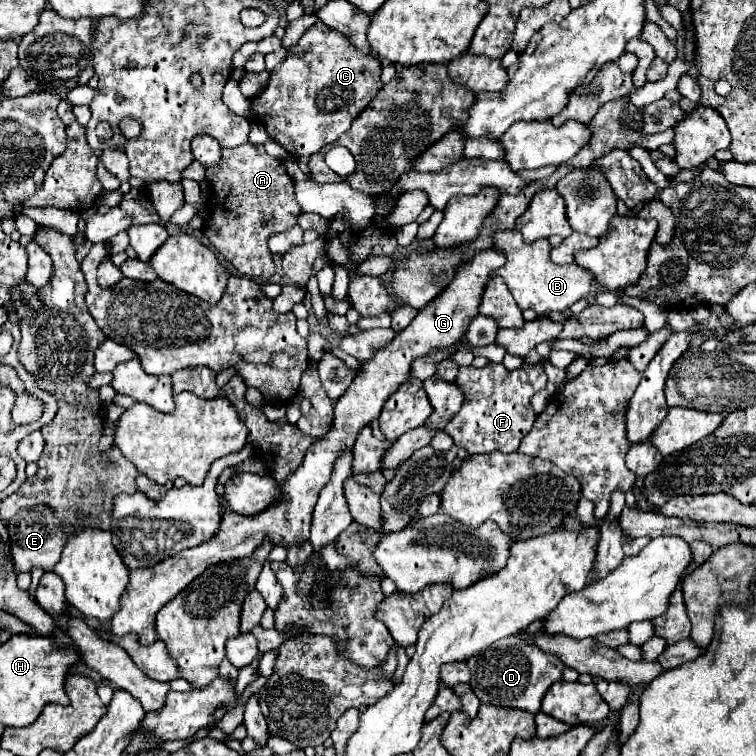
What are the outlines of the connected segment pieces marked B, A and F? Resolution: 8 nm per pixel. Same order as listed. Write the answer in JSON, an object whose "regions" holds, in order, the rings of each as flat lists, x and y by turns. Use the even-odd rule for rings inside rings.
{"regions":[[[505,230,495,234,495,248,503,250,507,256,507,262,497,270,497,275,501,276,509,286,521,310,533,308,539,316,547,316,551,312,565,312,577,300,581,300,593,284,593,274,579,268,577,264,569,264,569,266,551,264,549,260,551,246,547,240,537,240,533,244,527,244,523,242,521,232]],[[247,142,237,148,221,148,219,164,207,168,207,182,209,202,203,234,241,276,267,282,275,274,267,240,277,232,291,230,301,214,293,180,287,176,283,162,269,156,263,144]],[[489,362,485,368,473,368,473,366,463,366,459,368,459,376,455,384,461,388,465,394,461,410,449,420,445,426,445,432,453,438,453,442,459,448,465,448,469,454,485,454,485,452,517,452,521,438,533,428,535,422,535,412,531,408,531,396,547,386,547,374,541,364,523,364,517,370,507,370,503,364,493,364]]]}

